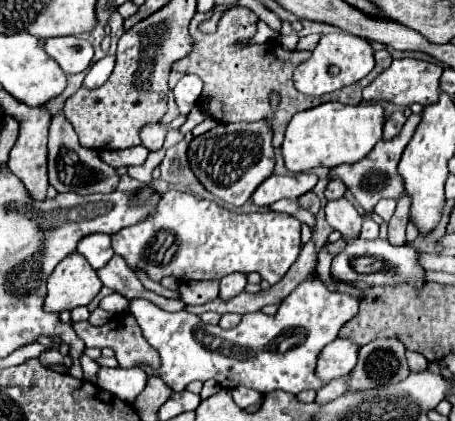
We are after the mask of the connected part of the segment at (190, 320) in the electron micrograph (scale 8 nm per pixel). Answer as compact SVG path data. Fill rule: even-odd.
M318 272L310 274L300 288L294 288L294 292L282 300L274 316L250 312L230 330L204 324L200 316L186 310L166 312L150 300L130 300L130 314L136 316L144 338L160 352L162 360L156 370L148 366L140 368L148 374L158 374L174 392L184 390L194 380L216 380L218 384L226 380L230 384L254 388L262 394L272 390L292 394L302 390L320 390L324 384L314 376L316 358L322 348L336 338L342 322L346 324L356 310L358 302L344 292L328 290Z

